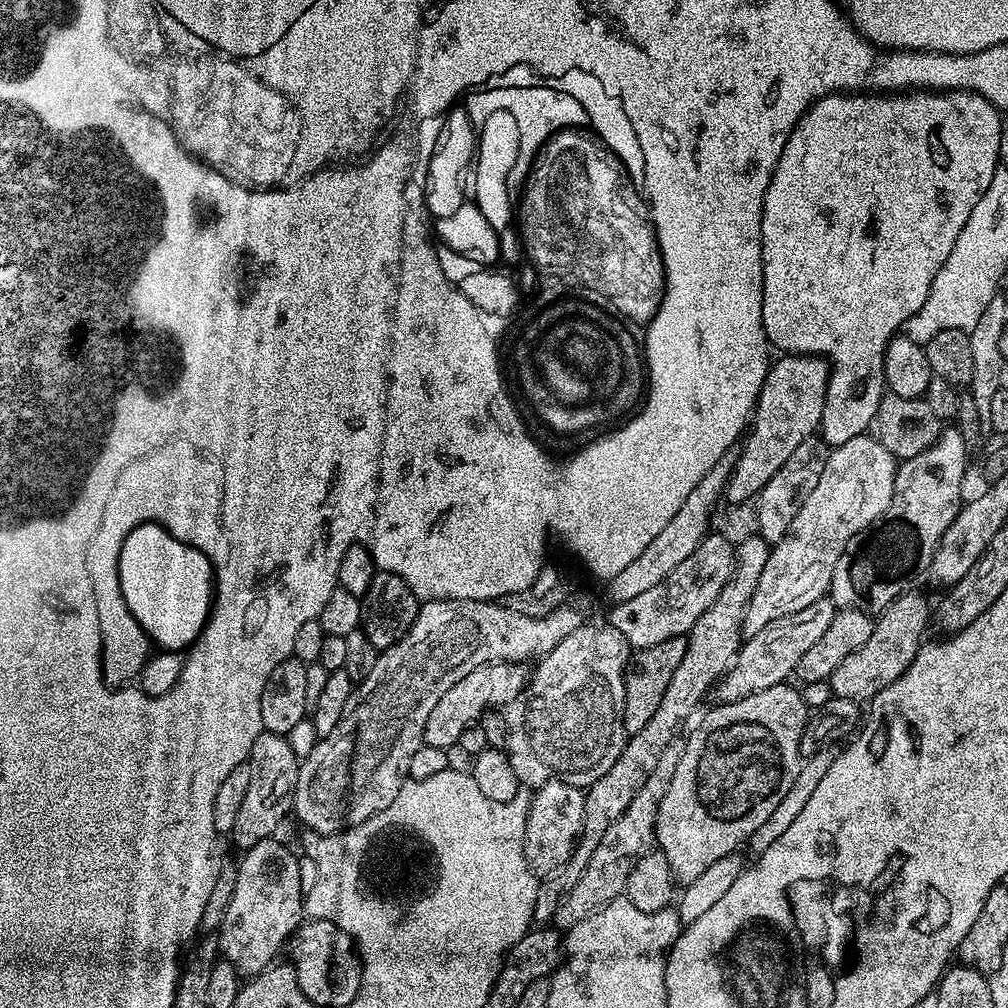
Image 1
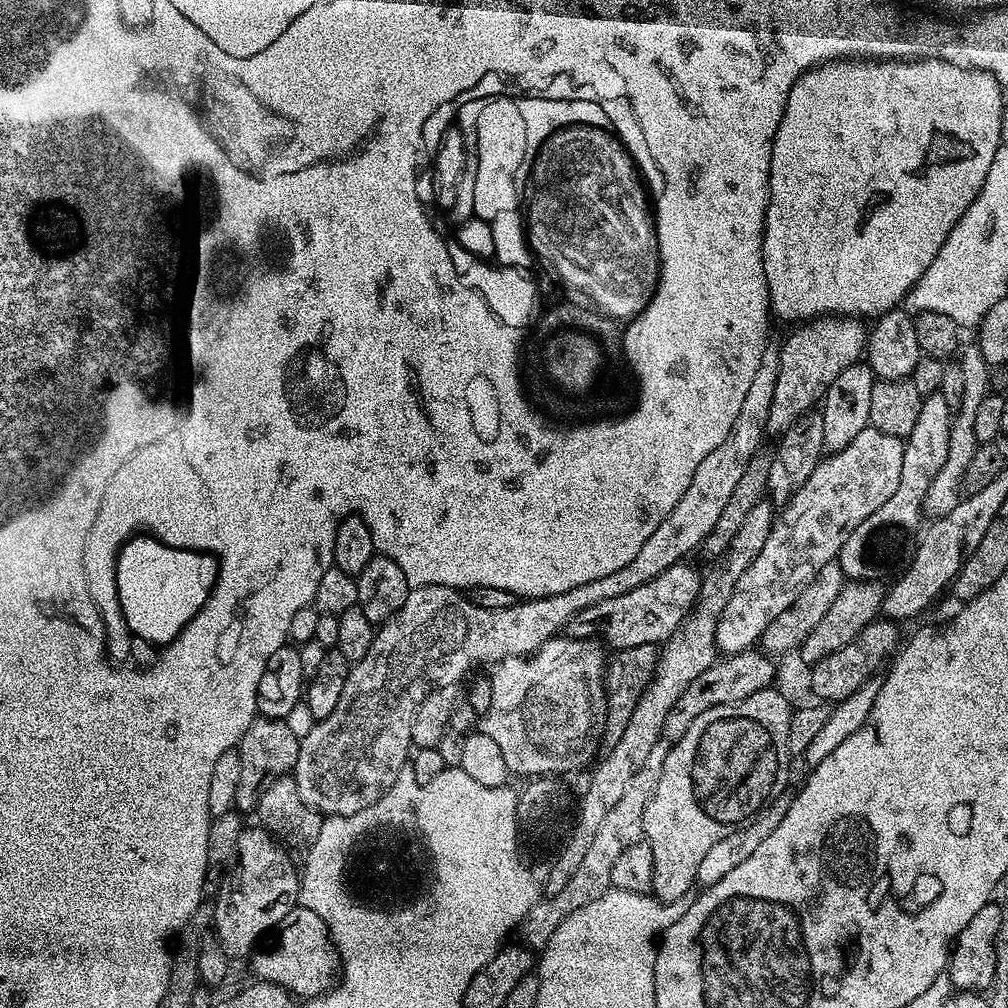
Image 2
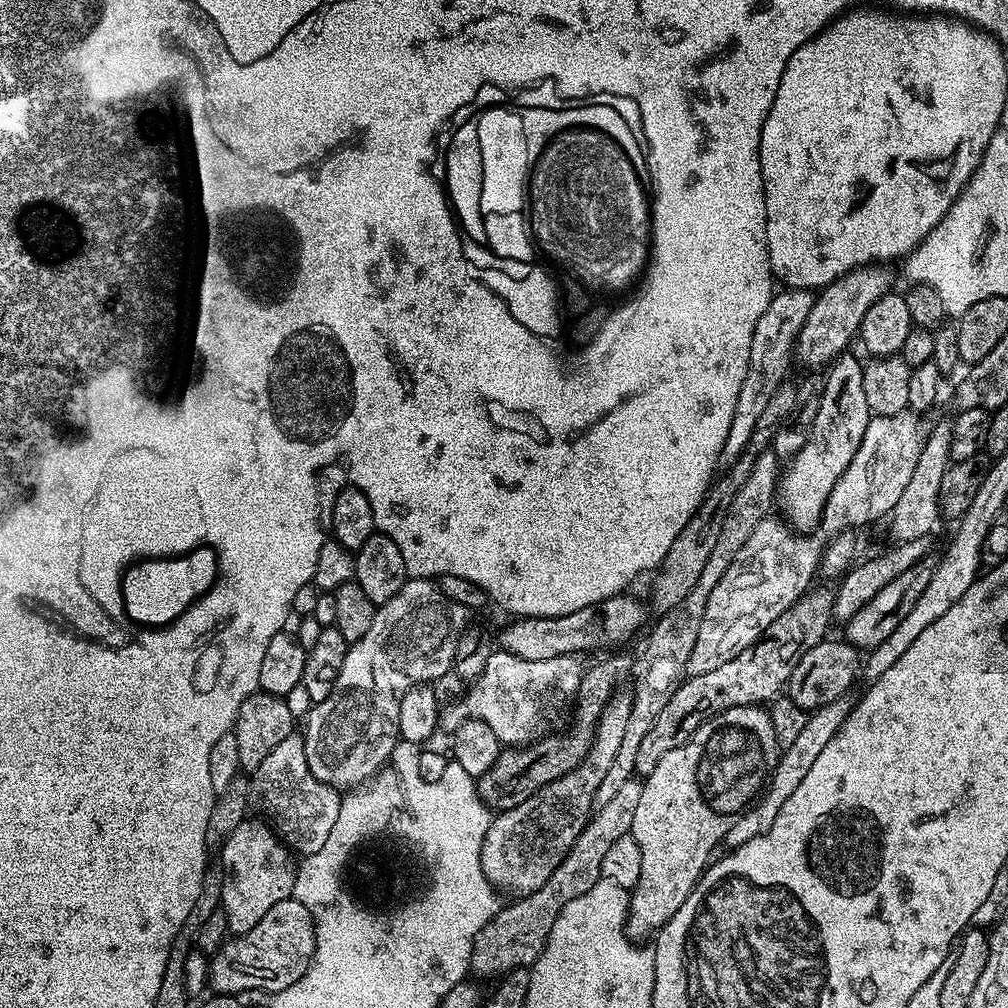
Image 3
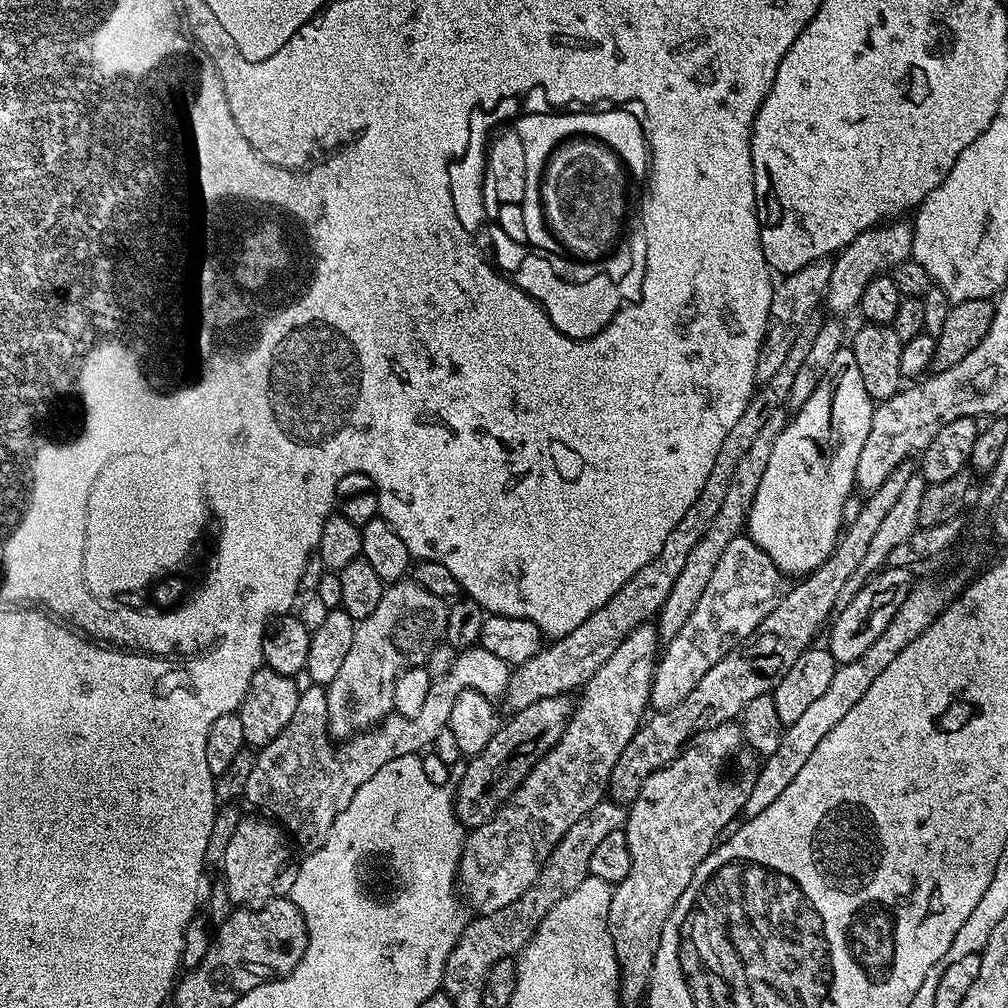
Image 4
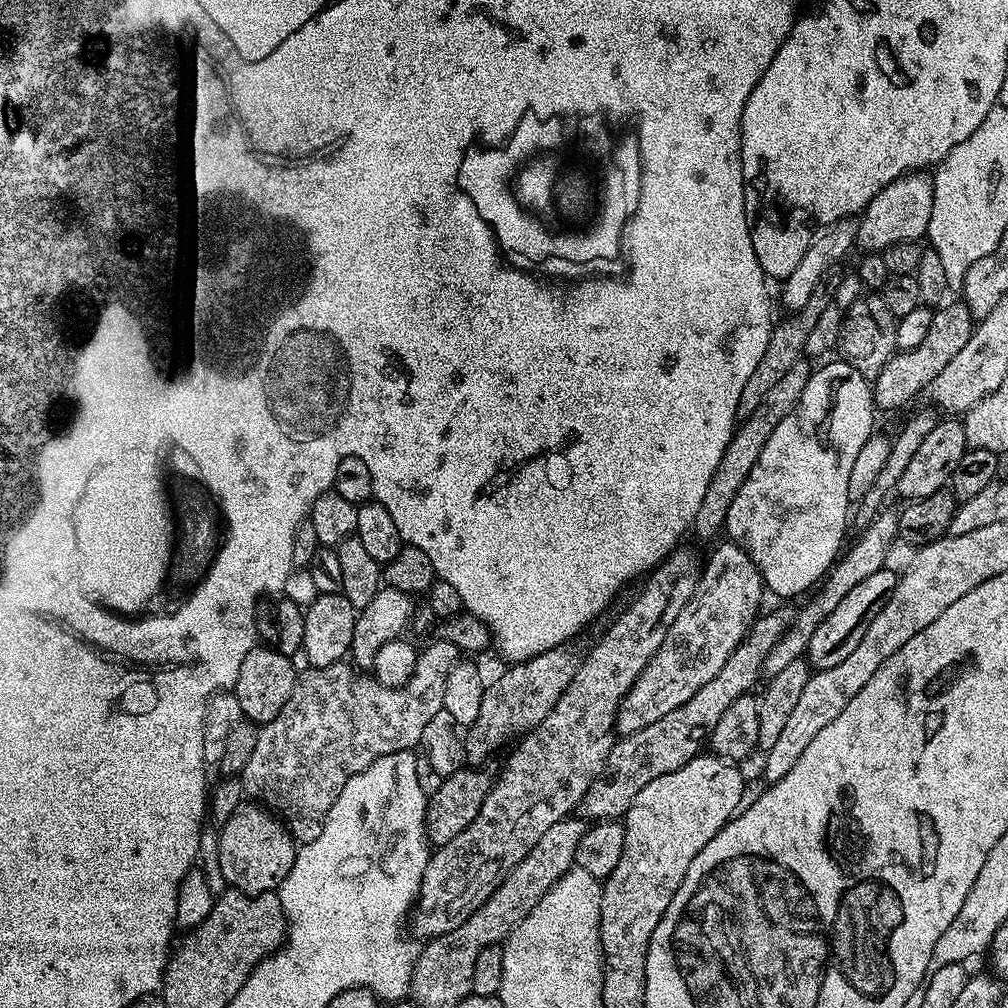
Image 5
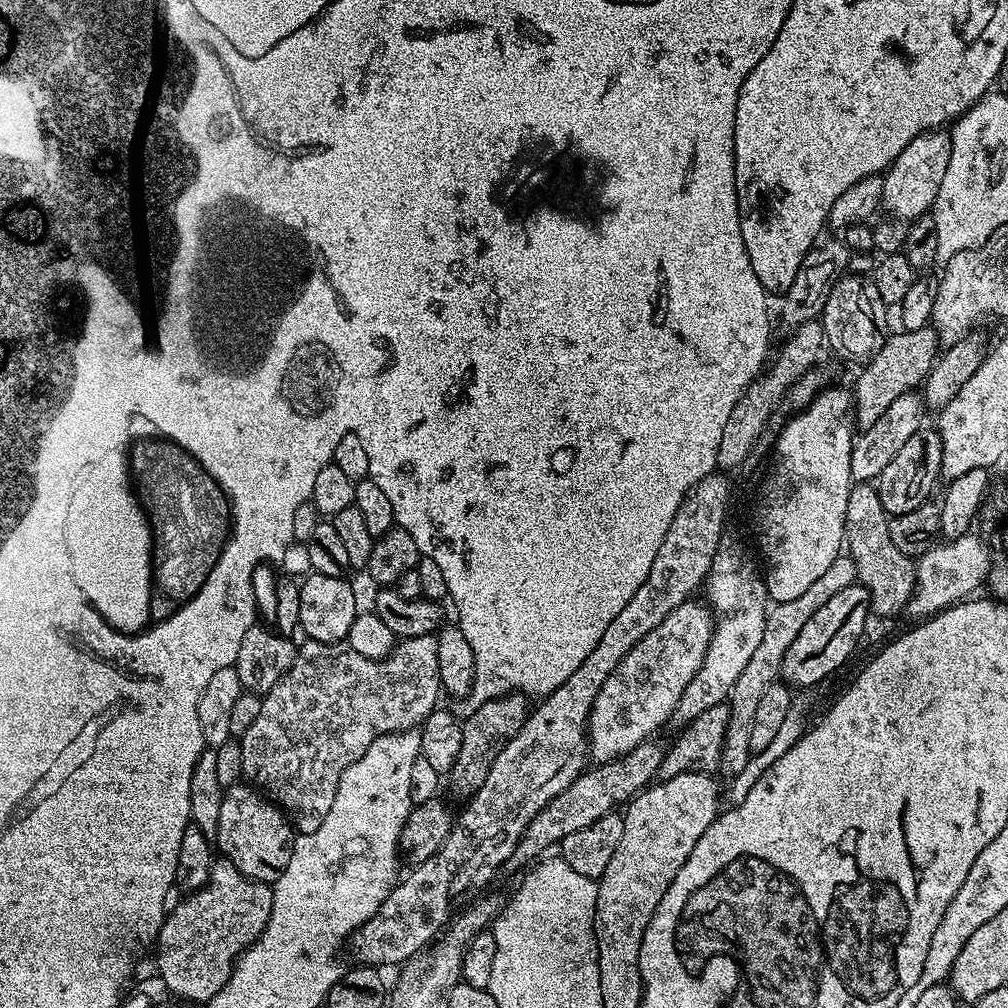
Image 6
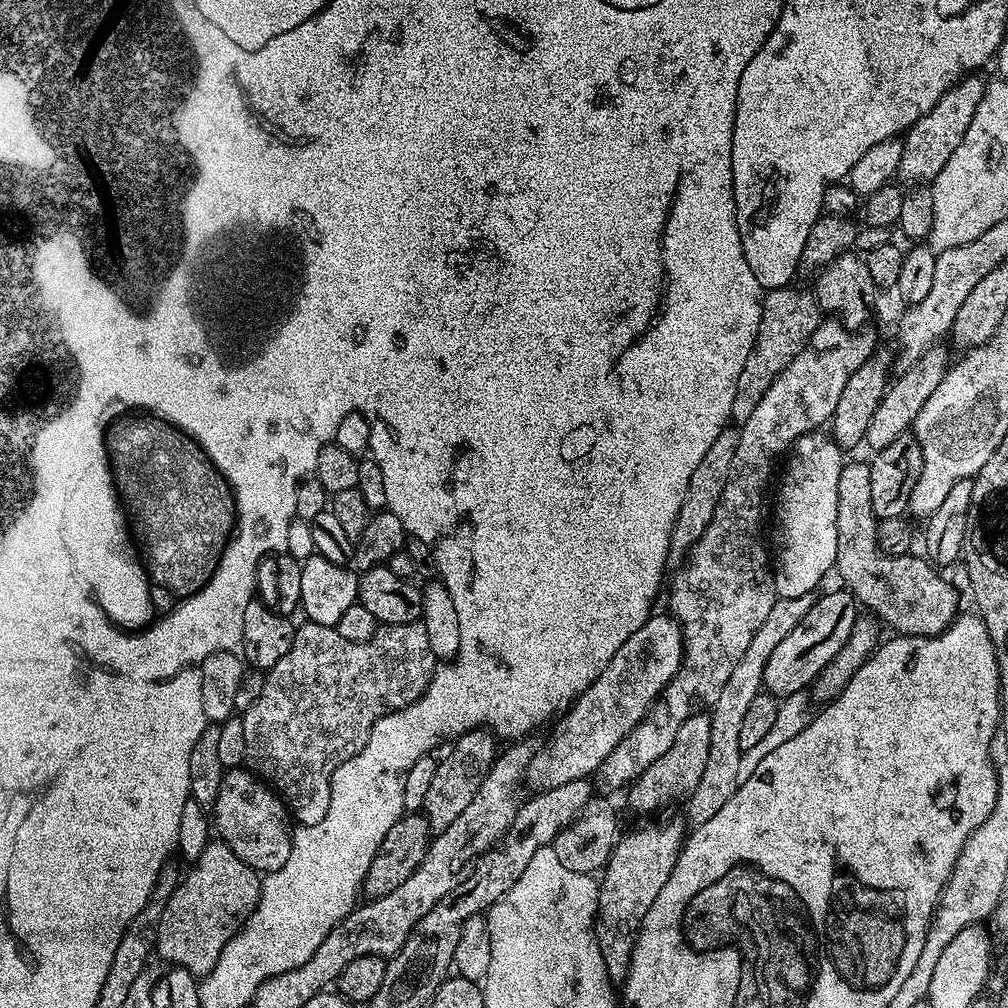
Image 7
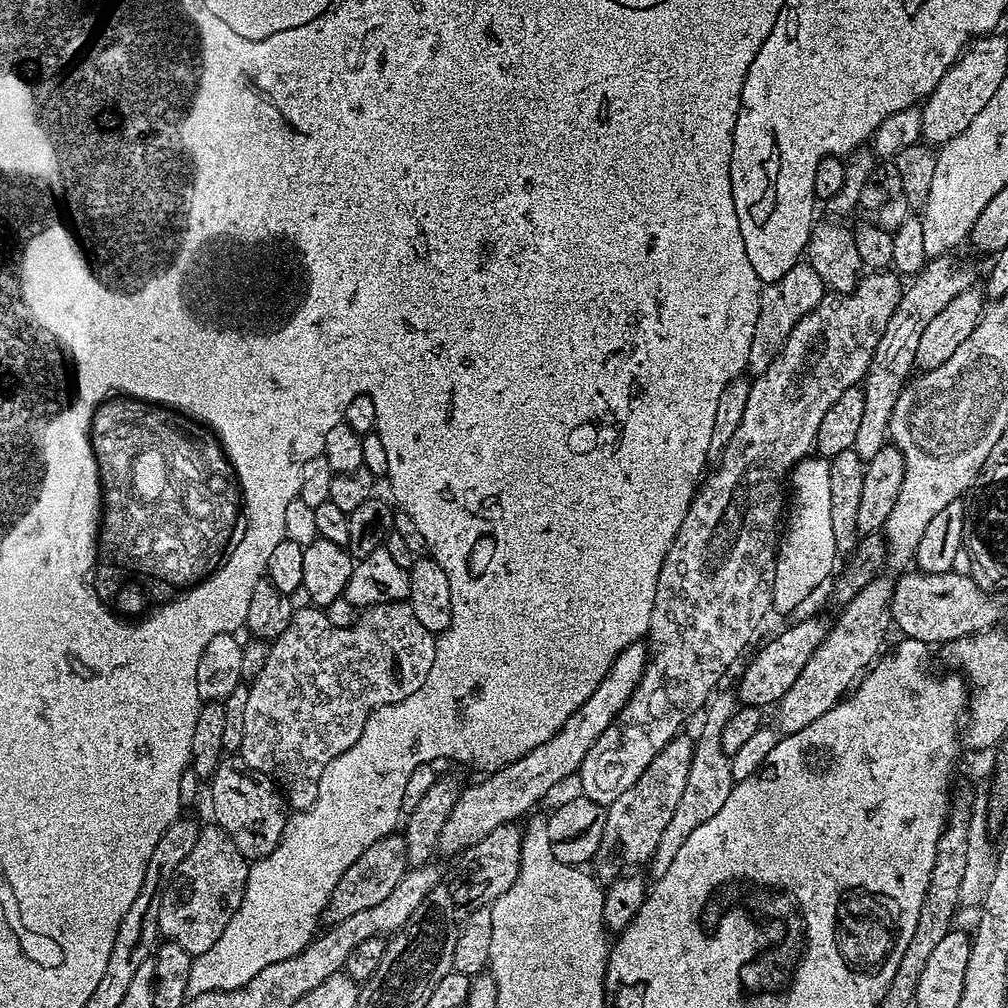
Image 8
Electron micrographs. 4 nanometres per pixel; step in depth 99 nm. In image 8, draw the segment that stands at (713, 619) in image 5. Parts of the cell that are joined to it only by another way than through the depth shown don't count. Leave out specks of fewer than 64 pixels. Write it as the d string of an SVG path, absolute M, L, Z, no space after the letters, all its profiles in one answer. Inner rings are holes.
M643 643L626 646L626 650L622 650L622 654L618 654L618 658L610 666L606 678L598 682L598 690L594 690L594 694L586 698L584 705L542 746L530 750L521 760L495 769L489 775L492 776L489 780L484 780L473 788L465 787L458 802L454 802L450 818L446 818L446 826L442 826L438 841L439 851L459 854L465 848L474 846L474 842L482 842L482 838L486 838L490 830L498 830L498 826L519 821L519 816L527 817L533 811L531 808L555 784L574 775L579 770L580 763L589 759L592 747L596 745L600 735L609 731L613 727L612 723L617 723L620 712L628 705L638 682L644 677L649 659L649 649Z

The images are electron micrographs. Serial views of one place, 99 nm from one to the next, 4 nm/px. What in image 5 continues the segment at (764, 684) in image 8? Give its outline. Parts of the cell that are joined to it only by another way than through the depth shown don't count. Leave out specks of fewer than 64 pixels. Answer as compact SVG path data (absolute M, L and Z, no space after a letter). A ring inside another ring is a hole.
M888 566L879 568L877 572L870 574L870 578L858 582L858 586L854 586L854 590L850 590L850 594L846 594L846 598L842 598L838 606L834 606L834 610L822 621L818 630L810 634L806 659L813 669L838 666L838 662L847 658L858 647L858 642L862 642L862 637L870 627L870 622L874 622L878 610L882 610L882 606L888 600L888 595L896 585L897 573L895 571L892 573L890 568Z

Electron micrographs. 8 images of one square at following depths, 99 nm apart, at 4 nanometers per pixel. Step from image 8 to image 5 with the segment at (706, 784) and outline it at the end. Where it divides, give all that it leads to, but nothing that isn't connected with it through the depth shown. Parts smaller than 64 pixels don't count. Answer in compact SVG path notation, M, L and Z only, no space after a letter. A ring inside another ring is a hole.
M881 511L880 515L859 533L860 537L857 538L856 542L852 546L850 544L843 555L829 568L827 576L815 589L814 595L816 597L797 614L796 620L794 616L794 623L784 631L784 637L774 646L774 650L770 650L770 654L766 654L763 671L765 677L786 670L786 666L790 666L790 662L801 659L808 651L810 634L814 634L814 630L818 630L818 626L832 613L834 606L838 606L838 602L842 602L842 598L846 598L846 594L850 594L850 590L854 590L854 586L858 586L858 582L870 578L870 574L885 567L887 560L884 559L888 556L888 547L891 546L892 539L897 539L899 530L897 513L888 511Z

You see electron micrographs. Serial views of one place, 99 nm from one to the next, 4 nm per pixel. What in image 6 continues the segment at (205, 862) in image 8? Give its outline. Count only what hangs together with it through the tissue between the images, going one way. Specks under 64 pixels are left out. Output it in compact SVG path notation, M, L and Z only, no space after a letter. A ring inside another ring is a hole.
M220 858L209 870L208 881L195 892L187 893L184 898L181 904L171 905L172 913L170 908L157 931L154 941L155 971L166 982L173 997L210 1002L230 978L232 969L236 967L236 960L258 939L266 922L270 920L272 888L265 881L251 880L246 874L242 874L242 870L238 870L238 866Z

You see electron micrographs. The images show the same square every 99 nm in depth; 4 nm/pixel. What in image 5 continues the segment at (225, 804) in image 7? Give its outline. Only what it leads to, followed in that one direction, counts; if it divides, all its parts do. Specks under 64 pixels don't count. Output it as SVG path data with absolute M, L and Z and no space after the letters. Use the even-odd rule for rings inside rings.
M256 802L241 804L234 814L226 821L218 832L218 862L222 862L222 874L226 878L229 889L246 892L249 896L256 896L260 892L276 892L280 883L290 874L290 866L294 866L297 843L288 833L287 827L267 807Z

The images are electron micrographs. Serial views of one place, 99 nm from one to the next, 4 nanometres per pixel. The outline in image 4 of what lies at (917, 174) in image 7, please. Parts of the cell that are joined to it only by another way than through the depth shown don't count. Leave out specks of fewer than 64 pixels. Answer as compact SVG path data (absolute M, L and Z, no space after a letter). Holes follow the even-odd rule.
M897 218L866 230L858 238L854 238L854 242L850 242L842 251L836 253L832 260L826 293L829 313L852 311L855 313L859 309L862 294L872 279L891 273L898 265L912 260L912 224L906 221L907 219Z

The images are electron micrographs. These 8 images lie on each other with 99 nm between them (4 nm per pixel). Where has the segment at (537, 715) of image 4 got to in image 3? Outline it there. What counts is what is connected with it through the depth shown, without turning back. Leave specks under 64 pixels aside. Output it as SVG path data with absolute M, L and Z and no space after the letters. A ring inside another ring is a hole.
M624 650L613 651L613 656L608 656L605 660L598 661L593 668L589 667L585 671L583 678L580 680L580 688L576 691L574 702L582 708L588 708L588 712L582 713L577 718L572 726L572 732L564 732L561 736L547 736L547 734L544 734L533 740L530 744L505 747L501 751L499 758L494 762L494 766L490 766L490 770L486 774L478 777L474 784L474 792L488 809L495 810L497 813L510 810L515 804L526 802L526 798L530 798L535 792L542 790L542 786L562 778L567 772L574 770L584 761L585 756L588 754L588 749L592 747L596 722L600 718L604 705L611 700L612 693L621 687L620 680L626 679L625 681L627 681L634 672L633 657L630 658L626 653L620 651Z

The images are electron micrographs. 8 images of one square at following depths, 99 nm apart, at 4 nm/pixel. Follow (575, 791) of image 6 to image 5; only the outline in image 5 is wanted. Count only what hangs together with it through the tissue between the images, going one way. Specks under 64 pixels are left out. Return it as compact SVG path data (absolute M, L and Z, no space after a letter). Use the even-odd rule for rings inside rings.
M766 612L751 621L747 636L730 654L730 658L726 658L726 666L722 666L722 670L718 670L718 674L714 674L714 678L710 678L710 682L706 682L706 686L694 694L694 698L682 702L678 710L670 710L670 714L658 718L658 722L650 722L650 726L617 739L606 758L602 774L594 778L590 790L586 790L580 803L578 812L585 821L620 820L630 810L634 798L638 798L638 790L654 782L654 778L662 778L662 774L670 774L701 755L702 745L714 726L718 726L718 718L722 718L722 714L726 714L726 710L730 710L738 698L753 691L756 679L761 679L764 671L766 654L774 650L790 626L789 617L787 620L780 612Z

